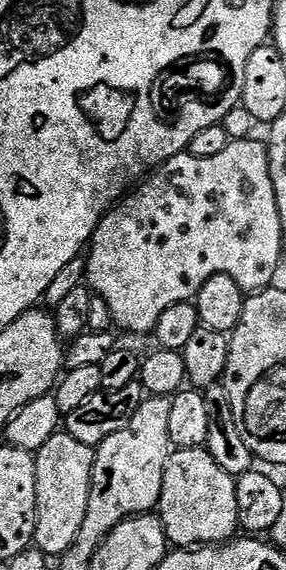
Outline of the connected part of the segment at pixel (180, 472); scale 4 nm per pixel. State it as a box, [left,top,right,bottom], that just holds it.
[159,447,239,549]

